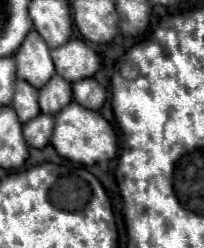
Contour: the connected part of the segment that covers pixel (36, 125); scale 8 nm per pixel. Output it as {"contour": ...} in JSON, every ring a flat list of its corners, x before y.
{"contour":[[38,114,36,118,28,120,24,124,26,142,34,148,44,148,52,136,52,126,54,126,54,116,50,114]]}

